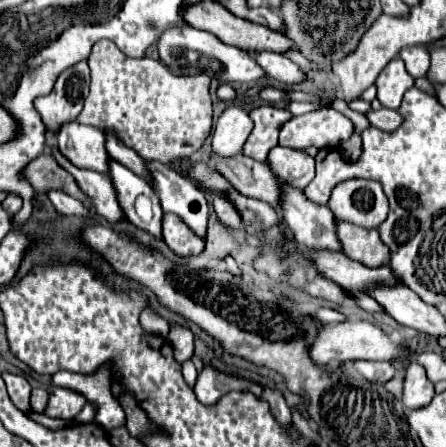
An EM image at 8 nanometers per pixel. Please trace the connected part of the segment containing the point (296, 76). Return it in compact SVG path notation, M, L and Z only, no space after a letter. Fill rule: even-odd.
M262 51L262 53L256 55L256 61L266 71L266 75L270 79L276 79L278 83L300 85L300 83L306 81L306 73L296 63L292 63L288 57L284 57L284 55Z

